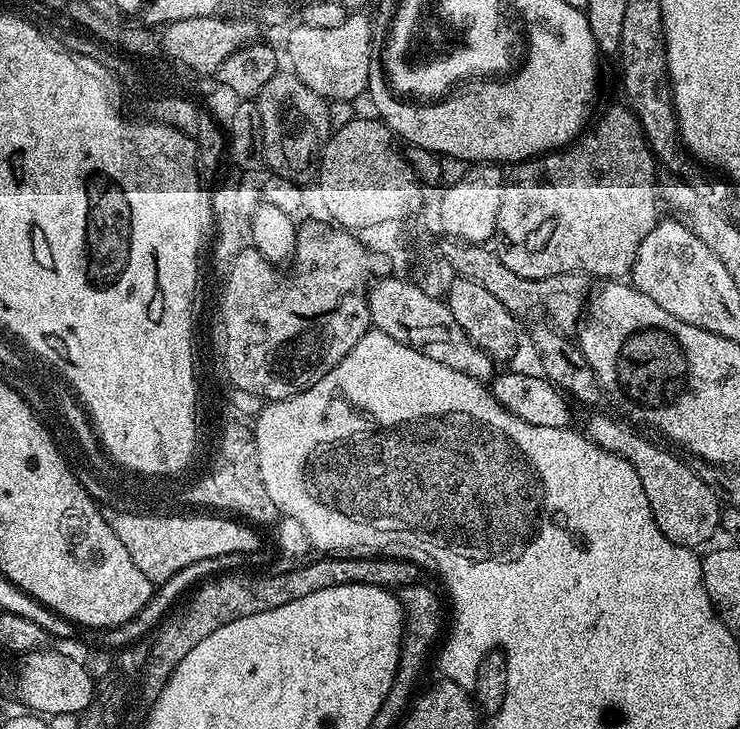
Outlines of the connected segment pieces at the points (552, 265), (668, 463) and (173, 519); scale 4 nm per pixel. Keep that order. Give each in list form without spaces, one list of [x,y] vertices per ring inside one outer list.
[[[620,104],[610,105],[601,116],[599,113],[587,131],[567,148],[521,160],[513,172],[507,173],[496,230],[499,239],[504,239],[505,246],[512,251],[507,263],[516,276],[544,279],[563,272],[581,272],[591,278],[604,276],[600,278],[612,282],[631,273],[642,238],[646,238],[658,222],[658,161],[635,114]]]
[[[600,410],[593,411],[588,420],[586,435],[600,448],[612,452],[615,456],[621,456],[628,460],[630,466],[638,474],[642,481],[642,487],[646,492],[647,501],[650,502],[650,510],[659,522],[667,522],[663,525],[663,532],[672,543],[680,547],[699,549],[699,544],[704,544],[720,528],[722,515],[722,501],[720,497],[698,478],[695,467],[690,463],[683,464],[672,452],[659,448],[652,440],[639,436],[635,427],[627,423],[619,424],[617,417],[603,416],[605,413]]]
[[[120,512],[111,517],[114,534],[118,534],[122,546],[126,546],[130,558],[134,558],[134,566],[138,566],[138,570],[150,578],[153,586],[174,579],[183,568],[192,568],[207,560],[220,560],[223,556],[244,556],[260,548],[260,536],[251,528],[251,523],[241,522],[228,514],[188,515],[145,516]]]

